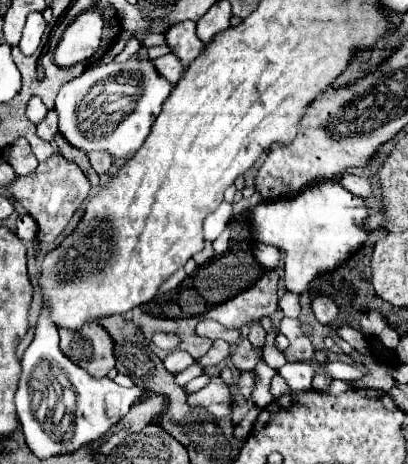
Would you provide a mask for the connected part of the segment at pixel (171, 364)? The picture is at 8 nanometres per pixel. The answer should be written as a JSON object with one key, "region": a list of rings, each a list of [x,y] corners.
{"region":[[[174,350],[170,352],[166,358],[164,358],[164,366],[168,372],[176,374],[180,370],[184,370],[186,366],[190,366],[194,362],[194,358],[188,354],[188,352],[182,352],[182,350]]]}

